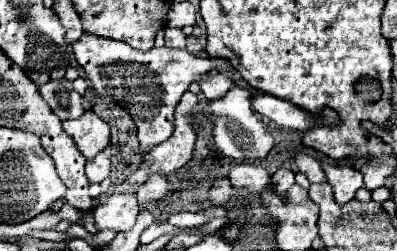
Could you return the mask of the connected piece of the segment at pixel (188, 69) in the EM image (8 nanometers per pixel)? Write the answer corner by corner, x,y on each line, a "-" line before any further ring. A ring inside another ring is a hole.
83,33
73,43
73,53
77,63
83,67
85,75
91,79
95,91
99,95
109,95
131,115
139,131
141,153
147,153
153,145
165,141
173,133
173,113
177,101
193,81
209,75
211,71
221,71
227,75
233,73
229,59
201,59
183,49
169,47
137,51
121,41
113,41
91,33

